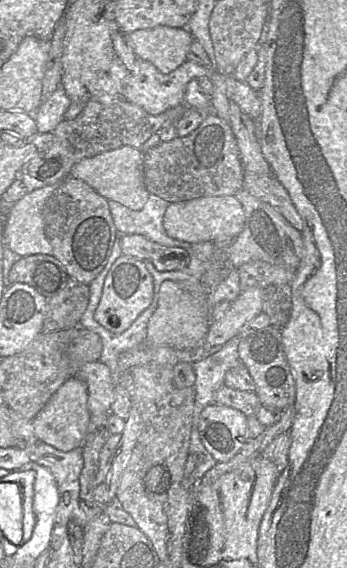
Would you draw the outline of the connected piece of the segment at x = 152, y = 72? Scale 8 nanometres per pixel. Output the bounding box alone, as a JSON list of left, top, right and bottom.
[121,58,216,115]

